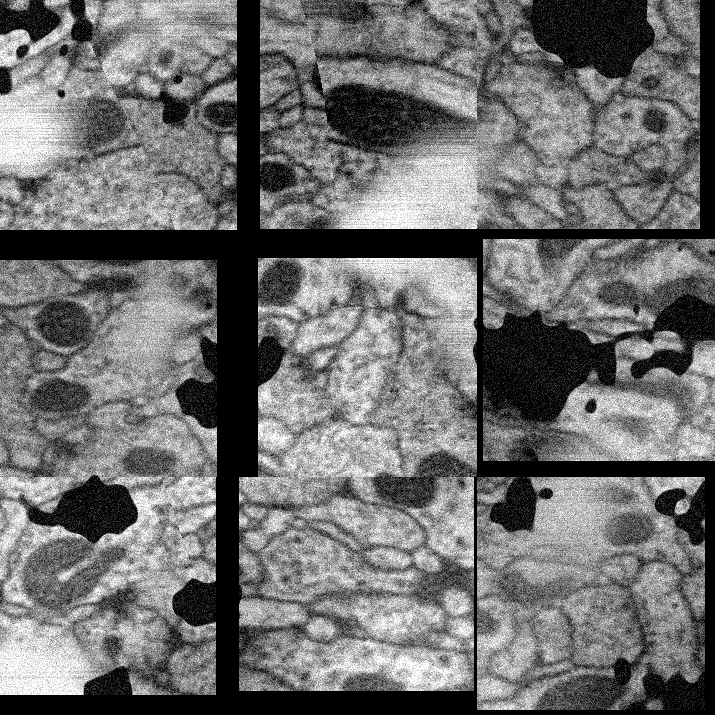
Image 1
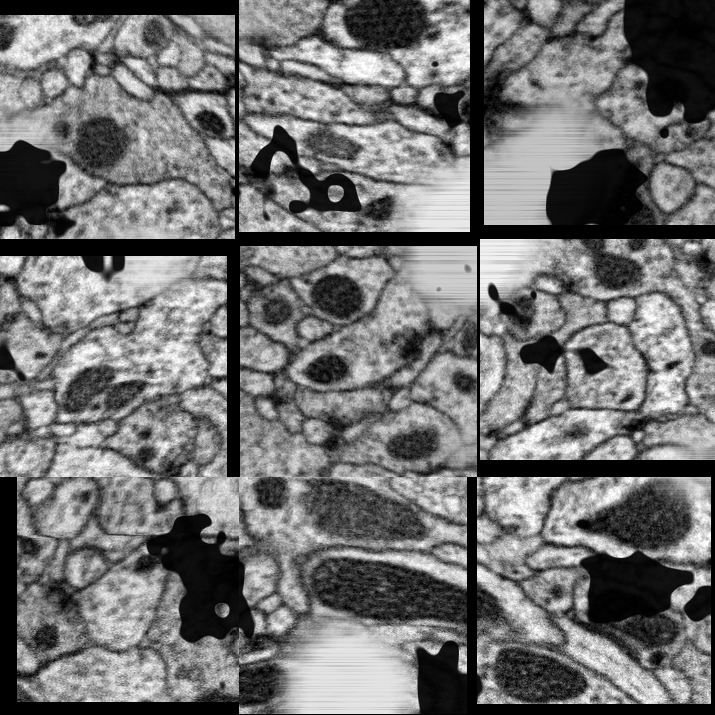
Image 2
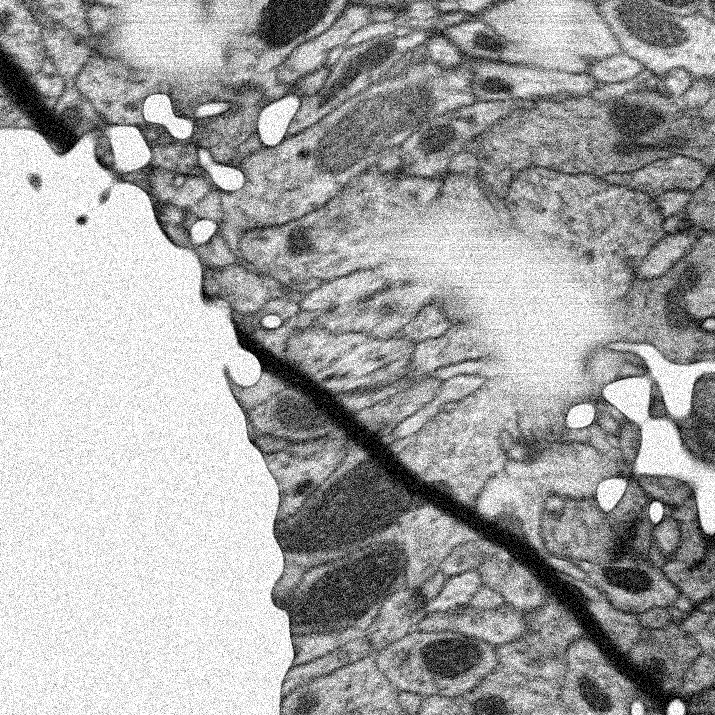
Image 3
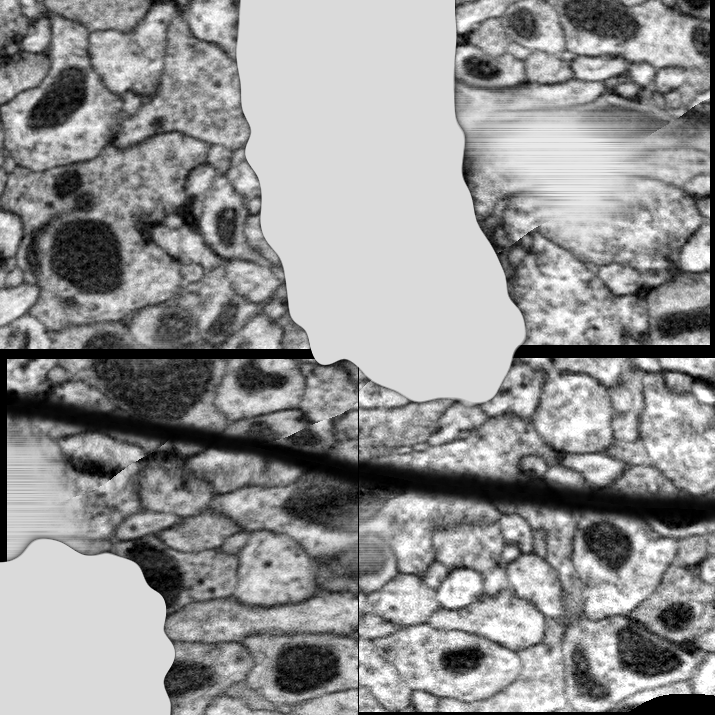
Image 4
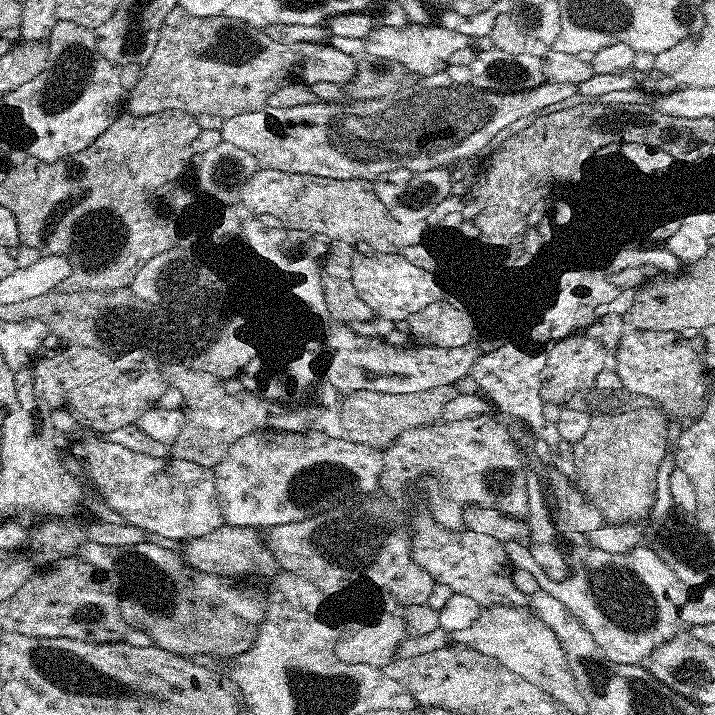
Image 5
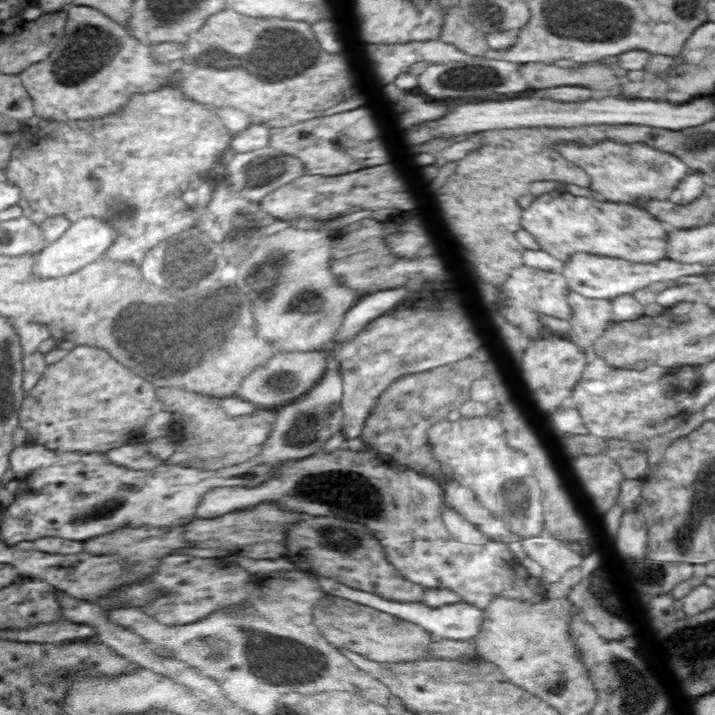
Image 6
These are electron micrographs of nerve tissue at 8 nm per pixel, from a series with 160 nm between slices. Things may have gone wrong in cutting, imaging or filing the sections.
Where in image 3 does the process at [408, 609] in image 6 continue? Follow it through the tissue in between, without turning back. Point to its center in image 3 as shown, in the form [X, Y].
[457, 591]

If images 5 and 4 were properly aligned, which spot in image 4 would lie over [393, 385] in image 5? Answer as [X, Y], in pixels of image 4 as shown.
[387, 401]

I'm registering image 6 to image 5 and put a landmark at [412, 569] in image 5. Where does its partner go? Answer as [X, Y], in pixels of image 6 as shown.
[411, 574]

